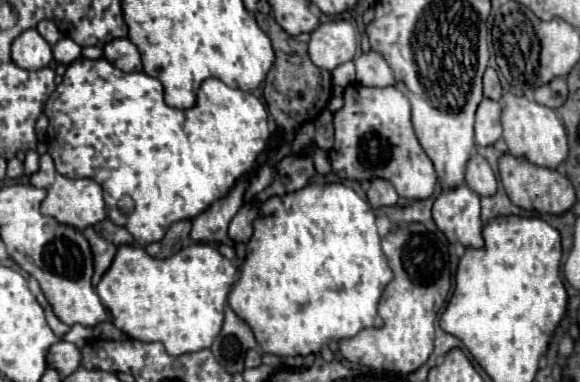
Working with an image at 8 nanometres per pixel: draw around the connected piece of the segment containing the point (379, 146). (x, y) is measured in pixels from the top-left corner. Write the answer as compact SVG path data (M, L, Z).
M352 82L344 88L344 106L334 114L334 146L330 150L330 162L340 178L370 180L378 176L390 180L396 192L408 200L430 198L436 184L432 160L422 150L410 122L410 102L396 86L372 88Z

